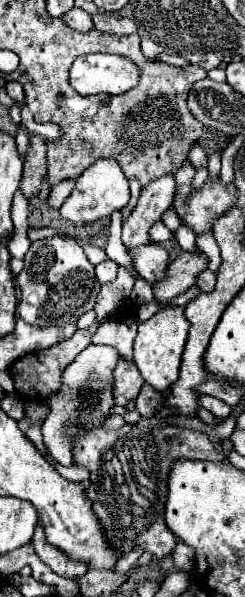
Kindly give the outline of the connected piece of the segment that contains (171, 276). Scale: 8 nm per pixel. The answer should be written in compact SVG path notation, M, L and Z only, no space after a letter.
M181 251L179 257L167 267L167 279L159 281L159 285L153 287L155 299L165 303L171 301L173 297L185 293L189 287L195 285L195 277L207 269L207 255L203 251Z

